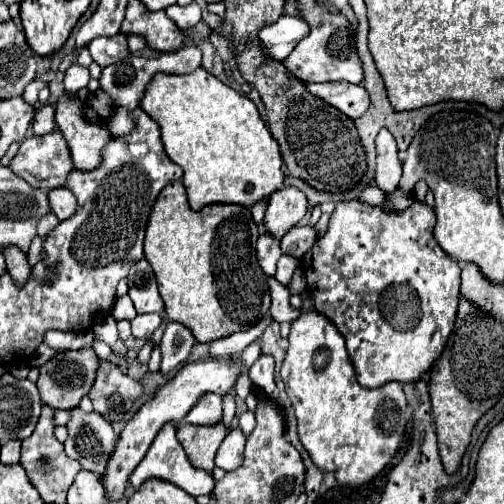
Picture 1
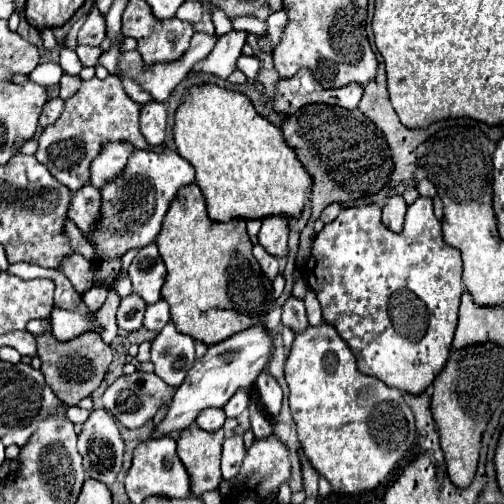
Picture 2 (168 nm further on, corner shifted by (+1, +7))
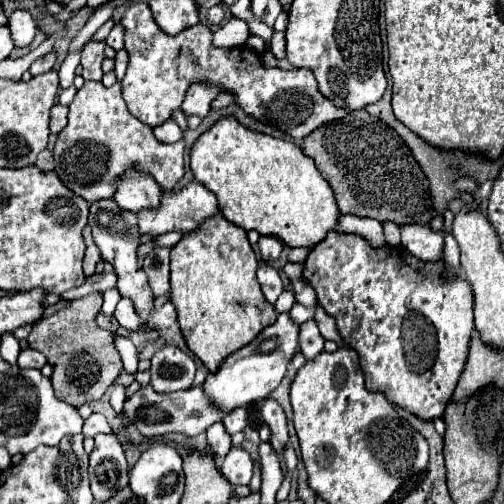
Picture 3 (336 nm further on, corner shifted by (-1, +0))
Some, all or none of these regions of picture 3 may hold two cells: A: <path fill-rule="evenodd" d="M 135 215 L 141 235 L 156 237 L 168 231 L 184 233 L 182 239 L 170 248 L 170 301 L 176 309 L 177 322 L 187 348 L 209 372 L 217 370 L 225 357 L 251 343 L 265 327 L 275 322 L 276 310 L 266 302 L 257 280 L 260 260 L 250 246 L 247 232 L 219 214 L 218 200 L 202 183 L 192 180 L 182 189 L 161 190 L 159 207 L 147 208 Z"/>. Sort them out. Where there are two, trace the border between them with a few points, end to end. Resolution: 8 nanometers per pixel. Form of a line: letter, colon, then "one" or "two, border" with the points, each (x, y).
A: two, border (218, 214), (211, 214), (196, 228), (184, 234)

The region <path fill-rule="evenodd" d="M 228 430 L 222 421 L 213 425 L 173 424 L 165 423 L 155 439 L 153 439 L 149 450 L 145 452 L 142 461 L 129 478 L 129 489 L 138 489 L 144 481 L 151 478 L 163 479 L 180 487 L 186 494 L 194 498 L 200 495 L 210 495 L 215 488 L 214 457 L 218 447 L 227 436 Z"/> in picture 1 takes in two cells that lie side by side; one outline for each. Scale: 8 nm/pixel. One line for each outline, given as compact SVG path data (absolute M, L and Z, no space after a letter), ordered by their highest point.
M219 421L213 425L182 423L177 426L177 439L191 464L206 471L213 471L214 457L228 433L225 424Z
M165 423L155 439L153 439L149 450L145 452L142 461L137 464L137 468L129 478L129 489L138 489L144 481L151 478L163 479L173 483L174 486L180 487L186 494L192 495L194 498L200 495L210 495L215 488L215 477L212 471L194 467L189 461L183 446L179 439L177 439L178 426L173 423Z

